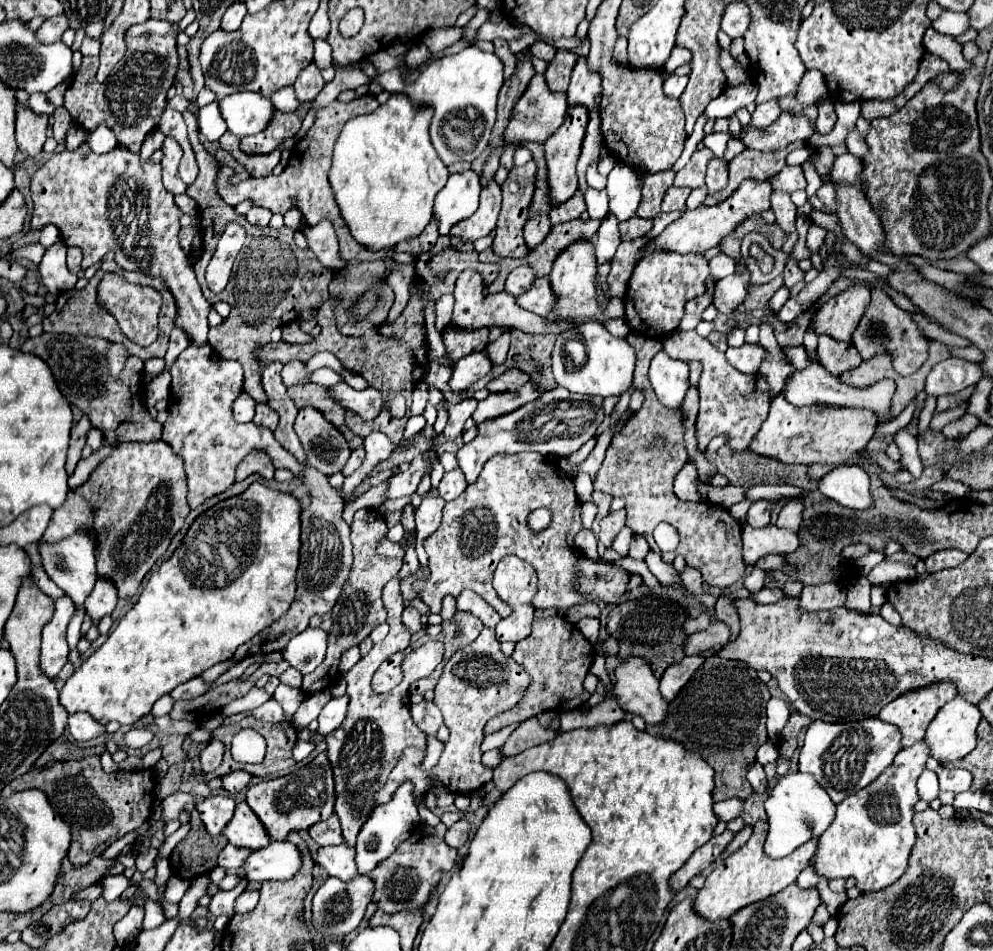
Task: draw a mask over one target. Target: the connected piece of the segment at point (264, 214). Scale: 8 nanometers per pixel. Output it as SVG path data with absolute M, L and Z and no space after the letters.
M252 207L248 213L246 213L246 219L248 223L256 225L256 227L266 227L268 221L270 221L272 213L268 209L262 209L262 207Z

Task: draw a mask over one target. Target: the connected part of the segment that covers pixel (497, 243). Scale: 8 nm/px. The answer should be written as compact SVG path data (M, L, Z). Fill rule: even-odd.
M534 161L522 165L522 167L514 167L510 169L504 185L502 185L502 211L500 211L500 219L496 225L496 237L492 243L492 251L498 257L526 257L528 255L528 247L524 243L522 237L522 229L526 223L526 215L528 215L528 205L532 201L532 193L534 193L534 175L536 175L536 165Z

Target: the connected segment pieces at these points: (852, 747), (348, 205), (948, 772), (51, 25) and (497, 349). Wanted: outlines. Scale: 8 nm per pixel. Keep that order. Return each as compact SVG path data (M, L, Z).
M864 719L856 723L824 723L814 721L800 749L798 769L816 777L820 787L830 795L834 803L840 803L848 795L870 785L900 751L900 731L880 719Z
M396 93L372 115L350 119L334 143L330 187L350 235L368 251L412 239L432 219L434 197L450 173L430 143L430 119L430 107L414 109L406 95Z
M928 757L926 768L938 775L940 789L950 789L950 791L962 793L962 791L968 791L972 785L972 773L966 769L946 769L932 757Z
M58 15L58 17L52 17L52 19L46 19L44 25L36 31L38 39L44 41L44 43L54 43L62 37L62 33L68 29L68 19L66 15Z
M504 330L503 334L494 342L486 347L488 358L494 364L503 364L510 346L509 332Z

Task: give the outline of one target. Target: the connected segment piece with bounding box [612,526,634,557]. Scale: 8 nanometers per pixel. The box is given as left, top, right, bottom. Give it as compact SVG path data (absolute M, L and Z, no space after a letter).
M625 526L624 529L616 536L612 544L612 548L621 556L626 557L628 555L631 538L633 531L630 527Z

